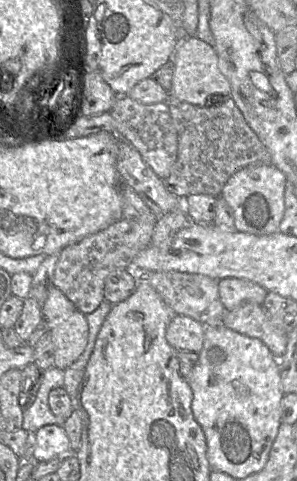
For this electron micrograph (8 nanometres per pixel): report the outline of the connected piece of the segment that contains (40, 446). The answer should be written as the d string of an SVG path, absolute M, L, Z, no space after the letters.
M50 424L35 432L35 446L32 459L36 462L64 457L70 452L70 441L63 425Z

